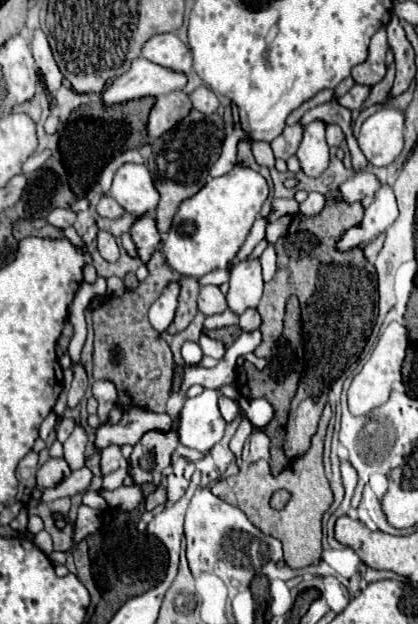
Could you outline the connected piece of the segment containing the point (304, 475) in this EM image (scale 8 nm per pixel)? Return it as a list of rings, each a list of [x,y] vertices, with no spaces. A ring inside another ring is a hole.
[[[327,404],[323,410],[323,416],[321,416],[321,422],[319,422],[319,430],[315,432],[307,454],[301,456],[299,460],[293,460],[279,476],[273,476],[269,470],[269,464],[259,460],[247,468],[241,468],[239,474],[219,480],[211,488],[211,492],[215,496],[241,508],[247,514],[247,518],[261,532],[265,532],[273,538],[279,538],[283,544],[283,550],[285,550],[285,562],[291,568],[315,566],[321,562],[321,552],[323,552],[321,518],[333,504],[333,492],[331,492],[329,480],[325,478],[325,472],[323,472],[323,442],[325,442],[325,432],[327,432],[327,424],[329,424],[331,416],[333,416],[333,412],[331,412],[331,406]],[[277,488],[285,488],[291,492],[291,500],[287,502],[287,506],[283,510],[273,510],[269,506],[271,494]]]

